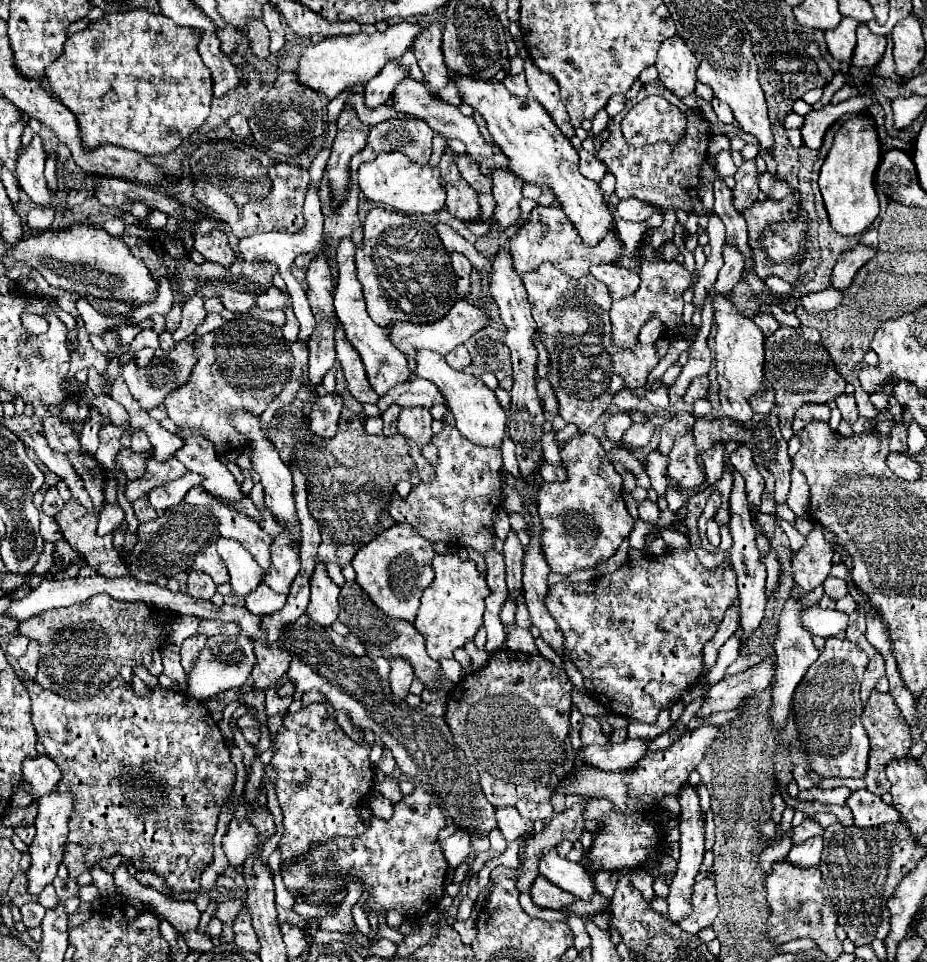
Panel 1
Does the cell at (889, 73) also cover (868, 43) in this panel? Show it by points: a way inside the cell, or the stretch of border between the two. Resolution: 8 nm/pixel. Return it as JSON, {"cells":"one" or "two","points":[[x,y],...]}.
{"cells":"two","points":[[874,68],[880,63],[880,61],[884,57],[884,54],[886,52],[886,46],[888,43],[887,38]]}

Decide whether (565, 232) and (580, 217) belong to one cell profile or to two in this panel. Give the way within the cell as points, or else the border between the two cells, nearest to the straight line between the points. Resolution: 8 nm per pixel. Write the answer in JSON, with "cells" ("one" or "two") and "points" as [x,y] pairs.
{"cells":"two","points":[[555,202],[560,203],[561,209],[576,227],[577,233],[581,236],[582,242],[587,247],[596,247],[607,235],[617,235]]}

